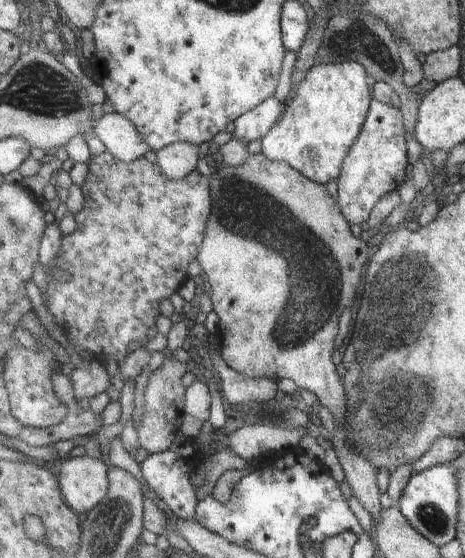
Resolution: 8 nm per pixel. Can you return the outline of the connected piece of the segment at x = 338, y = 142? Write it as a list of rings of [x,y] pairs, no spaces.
[[[337,63],[314,66],[305,76],[299,77],[299,86],[285,106],[280,122],[277,122],[265,138],[261,139],[261,152],[272,161],[285,161],[299,172],[322,185],[338,181],[344,160],[357,142],[366,123],[372,103],[366,68],[359,63]]]

